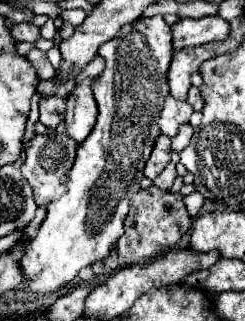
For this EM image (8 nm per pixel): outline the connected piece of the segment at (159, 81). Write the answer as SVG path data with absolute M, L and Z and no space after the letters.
M152 16L126 24L122 32L122 36L98 48L98 54L106 60L106 70L94 84L100 110L98 122L76 152L66 192L46 206L48 214L20 260L22 276L34 294L60 290L82 268L108 256L112 244L124 232L122 222L128 214L128 194L140 190L144 164L160 134L160 108L170 92L166 74L174 52L170 26L162 16Z

